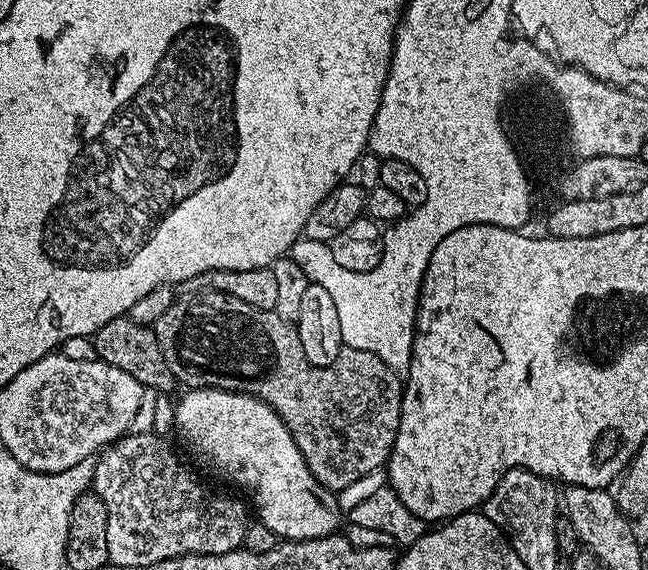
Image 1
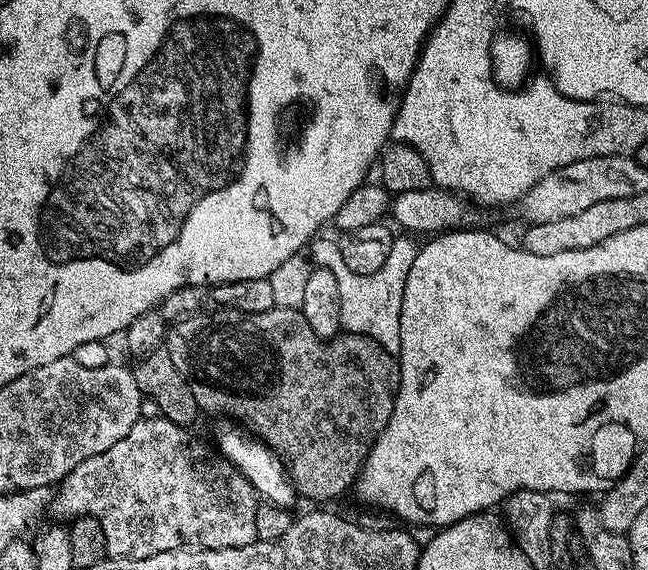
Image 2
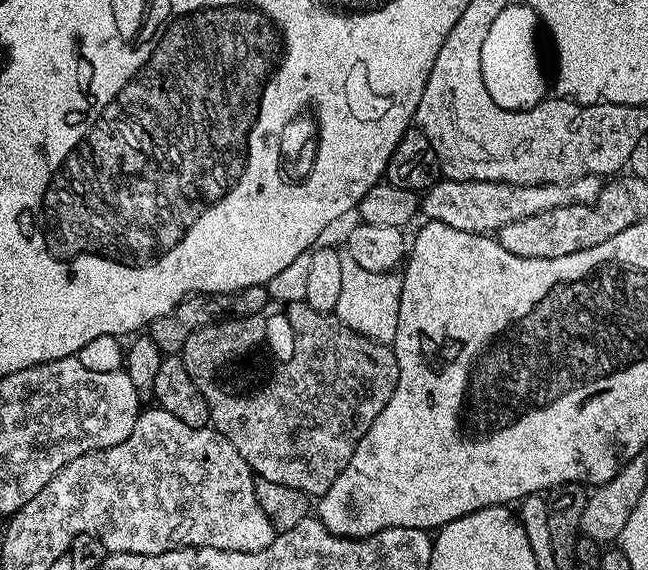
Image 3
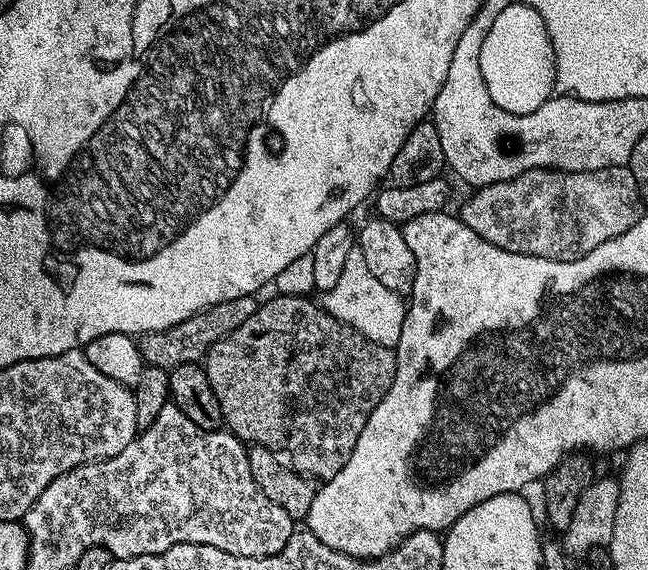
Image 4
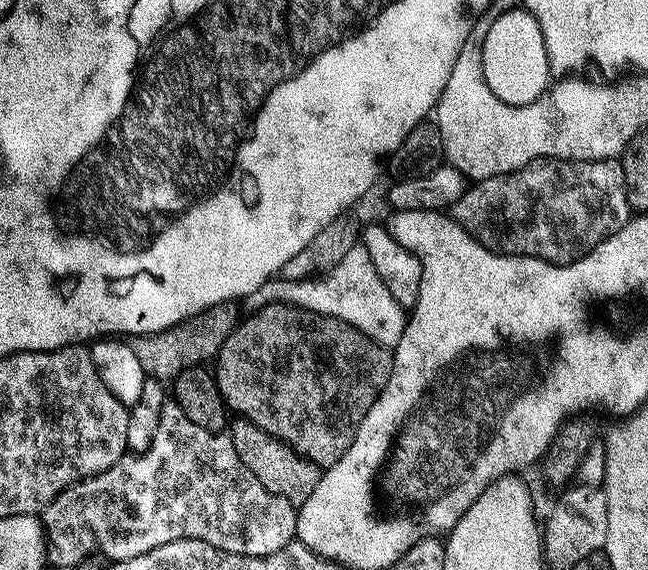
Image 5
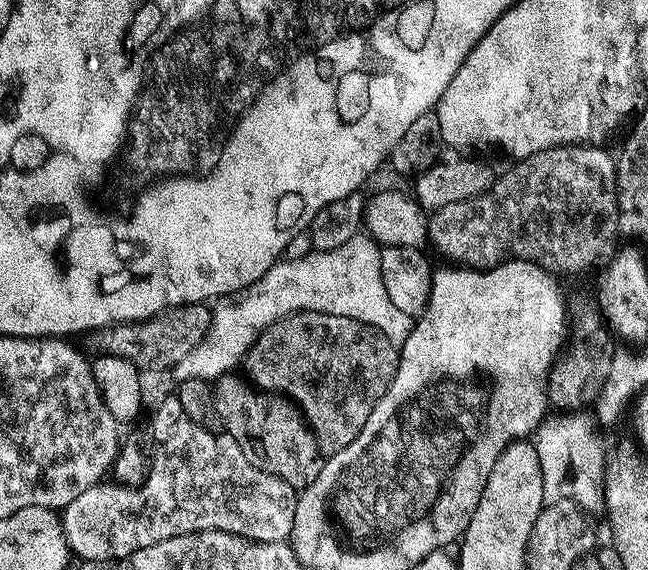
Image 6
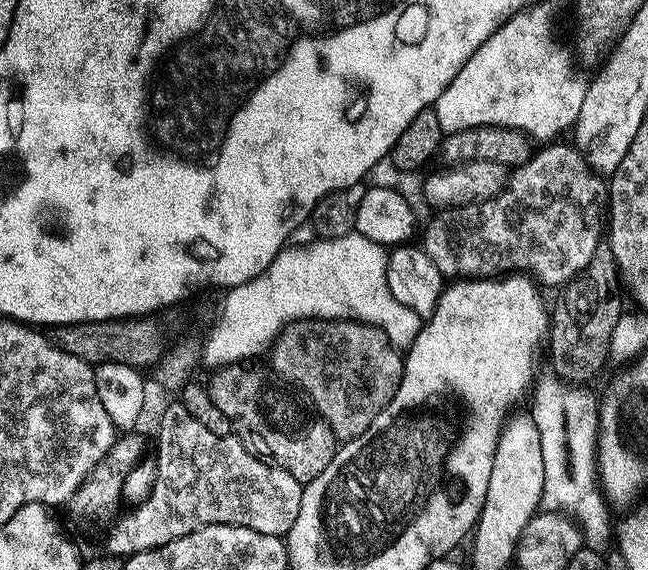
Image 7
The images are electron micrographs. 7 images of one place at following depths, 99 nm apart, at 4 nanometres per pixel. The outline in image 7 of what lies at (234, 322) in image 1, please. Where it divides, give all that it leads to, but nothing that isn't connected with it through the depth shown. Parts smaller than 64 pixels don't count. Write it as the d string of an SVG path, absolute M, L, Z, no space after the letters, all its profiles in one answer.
M298 320L271 345L272 366L288 380L300 379L316 403L315 411L332 427L337 441L351 440L373 427L376 415L394 398L404 373L404 356L380 328L358 320Z

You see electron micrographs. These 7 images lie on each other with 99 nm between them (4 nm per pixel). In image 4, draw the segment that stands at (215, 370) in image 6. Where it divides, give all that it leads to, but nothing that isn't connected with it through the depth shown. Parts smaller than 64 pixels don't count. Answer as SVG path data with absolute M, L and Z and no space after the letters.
M354 250L346 258L338 282L334 282L329 292L323 293L322 306L331 316L370 338L370 342L378 342L378 346L395 349L398 338L402 338L405 301L394 294L394 290L386 290L386 286L370 274L370 266L366 266L366 258L362 258L359 250Z

